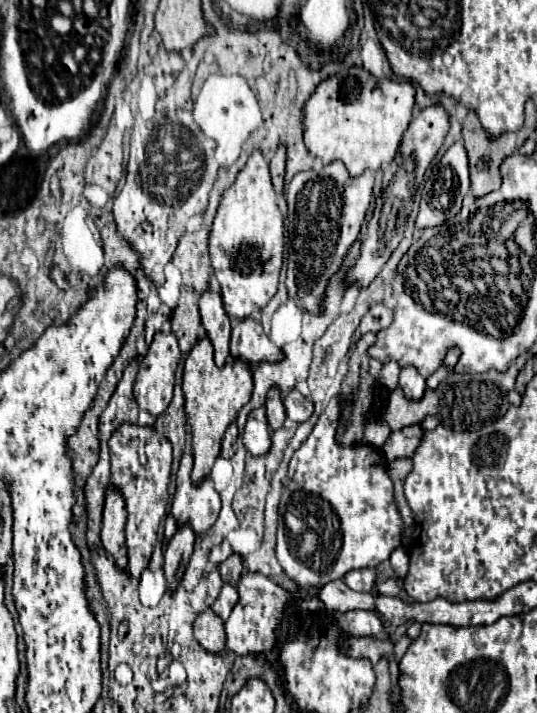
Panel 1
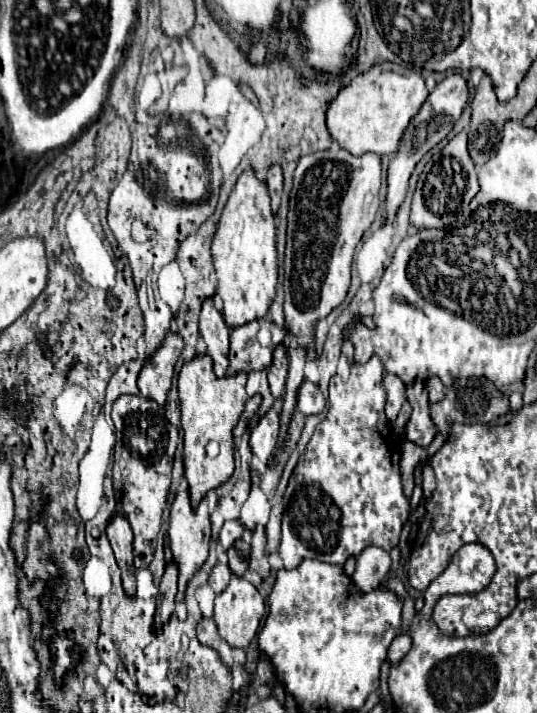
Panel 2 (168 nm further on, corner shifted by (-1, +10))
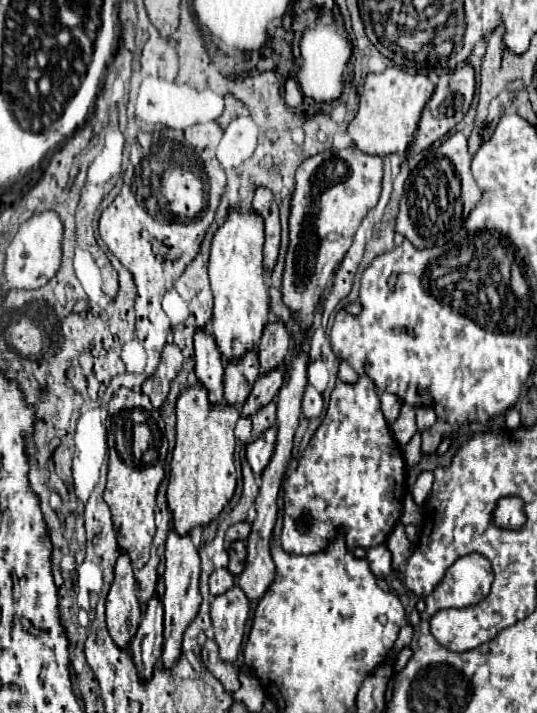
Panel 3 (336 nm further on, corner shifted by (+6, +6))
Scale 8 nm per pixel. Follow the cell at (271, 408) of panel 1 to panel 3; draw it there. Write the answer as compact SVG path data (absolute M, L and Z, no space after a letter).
M278 321L268 323L258 345L258 359L262 373L268 373L268 369L276 369L276 365L284 365L288 351L290 351L288 329Z

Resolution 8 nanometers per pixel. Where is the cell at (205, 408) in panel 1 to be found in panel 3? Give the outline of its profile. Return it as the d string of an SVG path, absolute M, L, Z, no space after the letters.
M198 383L186 387L176 401L176 447L170 463L170 483L168 483L168 507L172 513L172 525L178 535L188 535L194 525L206 525L212 521L224 505L230 501L236 489L236 469L234 469L234 425L240 417L240 407L220 403L212 405L208 401L208 391Z

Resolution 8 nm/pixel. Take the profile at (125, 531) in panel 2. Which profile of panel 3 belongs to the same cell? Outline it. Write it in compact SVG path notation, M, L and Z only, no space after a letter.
M120 549L120 557L116 561L116 575L106 599L106 623L114 643L122 649L128 649L136 629L140 625L140 601L138 587L132 573L130 557Z

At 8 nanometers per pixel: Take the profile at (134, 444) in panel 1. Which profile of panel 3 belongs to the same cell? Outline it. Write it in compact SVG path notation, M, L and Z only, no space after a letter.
M120 387L114 391L108 403L108 483L104 501L112 511L114 531L118 545L128 551L130 561L136 569L144 567L150 557L150 545L156 531L156 493L164 479L164 463L168 455L168 441L160 429L154 407L144 393Z

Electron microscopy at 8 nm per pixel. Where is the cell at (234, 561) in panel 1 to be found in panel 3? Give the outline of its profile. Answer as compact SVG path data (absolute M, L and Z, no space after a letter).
M234 541L230 547L228 547L228 555L230 555L230 563L228 563L228 571L238 577L244 569L244 563L246 563L246 545L244 541Z

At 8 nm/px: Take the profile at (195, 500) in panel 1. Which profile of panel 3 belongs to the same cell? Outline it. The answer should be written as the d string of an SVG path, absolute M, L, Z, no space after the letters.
M170 529L166 537L166 571L164 571L164 583L166 591L162 597L164 603L164 653L162 653L162 665L172 667L176 659L180 657L180 645L182 645L182 633L190 625L190 621L198 613L200 605L200 591L198 591L198 579L200 579L200 555L194 547L190 535L178 535L174 529Z

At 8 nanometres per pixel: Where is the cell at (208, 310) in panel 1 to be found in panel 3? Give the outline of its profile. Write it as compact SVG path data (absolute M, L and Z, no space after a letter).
M198 329L194 335L194 351L196 351L196 377L198 381L208 389L210 403L222 401L222 379L224 379L224 367L222 367L222 355L216 347L216 341L210 333L204 329Z

